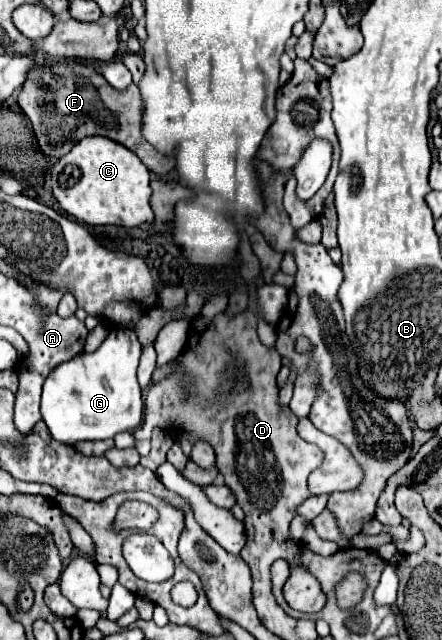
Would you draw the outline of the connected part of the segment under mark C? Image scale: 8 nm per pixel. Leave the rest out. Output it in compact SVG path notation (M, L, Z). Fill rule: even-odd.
M85 137L81 139L67 155L63 155L53 171L51 171L51 191L53 197L59 201L61 209L67 211L71 217L75 217L81 223L87 225L121 225L121 227L139 227L145 221L153 221L153 211L149 205L151 199L151 173L141 163L141 159L123 147L117 141L105 139L105 137ZM69 167L77 167L79 175L65 175Z

